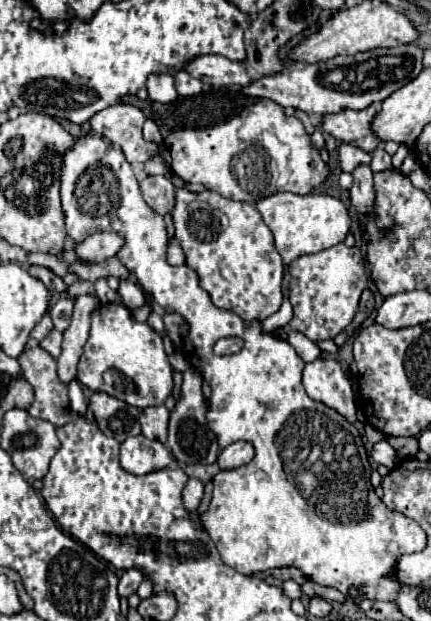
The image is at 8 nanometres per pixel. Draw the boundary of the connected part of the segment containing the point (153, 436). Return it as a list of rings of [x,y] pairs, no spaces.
[[[152,406],[152,408],[142,410],[142,414],[140,414],[142,434],[150,440],[160,440],[162,444],[166,444],[168,416],[170,416],[170,412],[166,410],[166,406]]]

